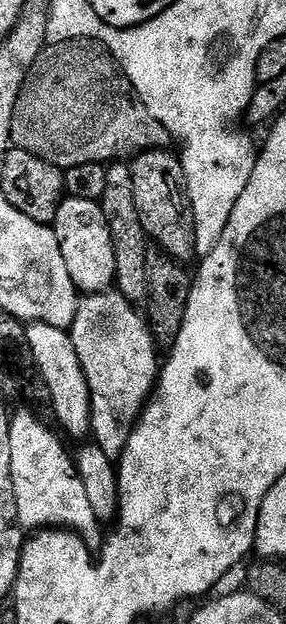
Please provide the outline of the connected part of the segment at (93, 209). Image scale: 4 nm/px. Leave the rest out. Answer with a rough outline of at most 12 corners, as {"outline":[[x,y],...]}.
{"outline":[[63,197],[52,223],[83,295],[115,285],[101,205]]}

